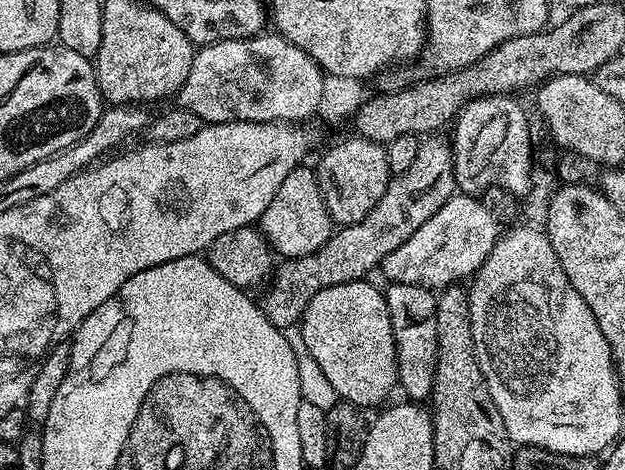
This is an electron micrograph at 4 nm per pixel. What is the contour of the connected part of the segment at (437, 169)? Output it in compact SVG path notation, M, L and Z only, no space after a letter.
M430 135L419 144L418 154L412 162L412 167L408 167L408 171L391 176L380 203L372 207L372 211L368 211L368 215L360 224L341 226L337 231L331 232L328 243L324 243L320 251L312 255L283 260L277 266L272 280L265 286L266 294L260 297L264 315L276 328L283 331L295 328L301 322L312 295L320 295L324 287L336 287L340 283L369 278L371 276L369 273L373 269L375 272L385 257L392 255L392 251L396 251L400 243L408 240L418 228L424 227L424 223L428 223L428 219L432 219L432 215L436 215L436 211L440 211L440 207L444 207L444 203L448 203L448 199L455 196L454 150L449 140L441 141L440 138L438 135Z

